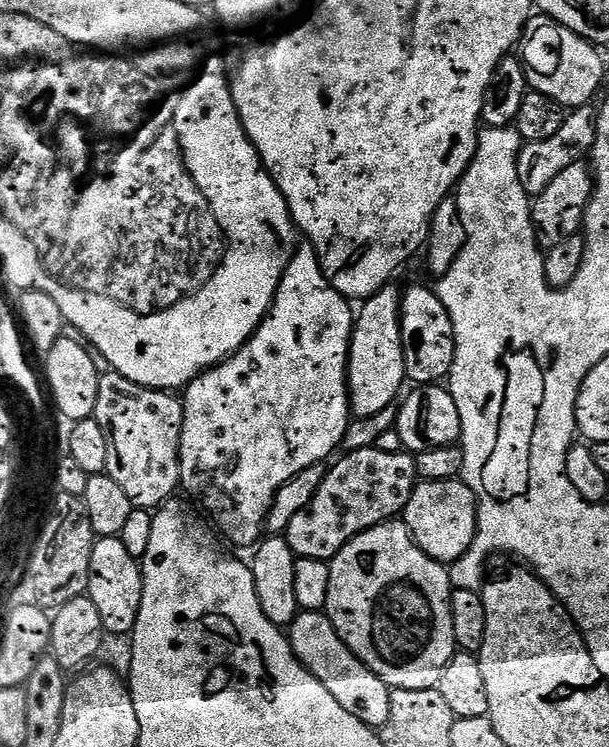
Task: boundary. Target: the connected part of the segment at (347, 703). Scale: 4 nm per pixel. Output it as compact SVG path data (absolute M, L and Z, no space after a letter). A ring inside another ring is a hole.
M300 612L290 625L290 639L294 654L299 658L304 669L334 698L345 710L350 710L354 718L366 722L372 728L383 729L386 718L390 718L390 689L379 676L358 659L342 642L338 630L334 630L324 612Z

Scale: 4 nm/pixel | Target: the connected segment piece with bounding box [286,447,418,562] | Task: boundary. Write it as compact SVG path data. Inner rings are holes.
M370 447L353 452L345 451L342 456L344 457L333 468L329 467L325 471L322 486L318 486L318 494L314 494L310 503L290 521L286 539L290 550L298 558L332 561L358 534L385 524L387 520L397 519L410 502L410 494L416 489L416 457L407 451L383 452Z

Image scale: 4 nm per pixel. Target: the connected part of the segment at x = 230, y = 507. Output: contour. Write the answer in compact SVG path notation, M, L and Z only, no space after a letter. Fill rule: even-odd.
M307 242L301 243L292 256L290 266L284 272L276 301L272 303L272 309L264 317L256 333L223 364L217 364L207 372L201 372L191 384L183 389L184 421L182 422L182 442L180 443L180 488L188 491L208 511L207 519L215 525L219 535L229 545L232 543L237 544L240 548L249 547L248 549L251 549L261 539L260 528L262 532L279 488L286 486L286 482L290 482L290 478L302 474L302 470L312 468L315 464L324 464L327 456L336 447L339 449L343 445L344 435L347 434L350 425L348 365L354 325L354 308L352 312L351 307L353 308L353 305L348 297L343 296L338 290L334 290L334 286L324 277L320 259L316 257L316 249Z

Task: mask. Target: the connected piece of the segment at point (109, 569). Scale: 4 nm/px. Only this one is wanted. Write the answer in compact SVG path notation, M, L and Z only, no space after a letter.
M119 536L99 537L94 546L94 554L90 554L90 582L87 595L94 602L98 614L102 618L102 626L109 637L127 637L134 630L138 622L138 610L142 606L142 586L144 585L144 573L141 561L130 558L126 546L122 546Z

